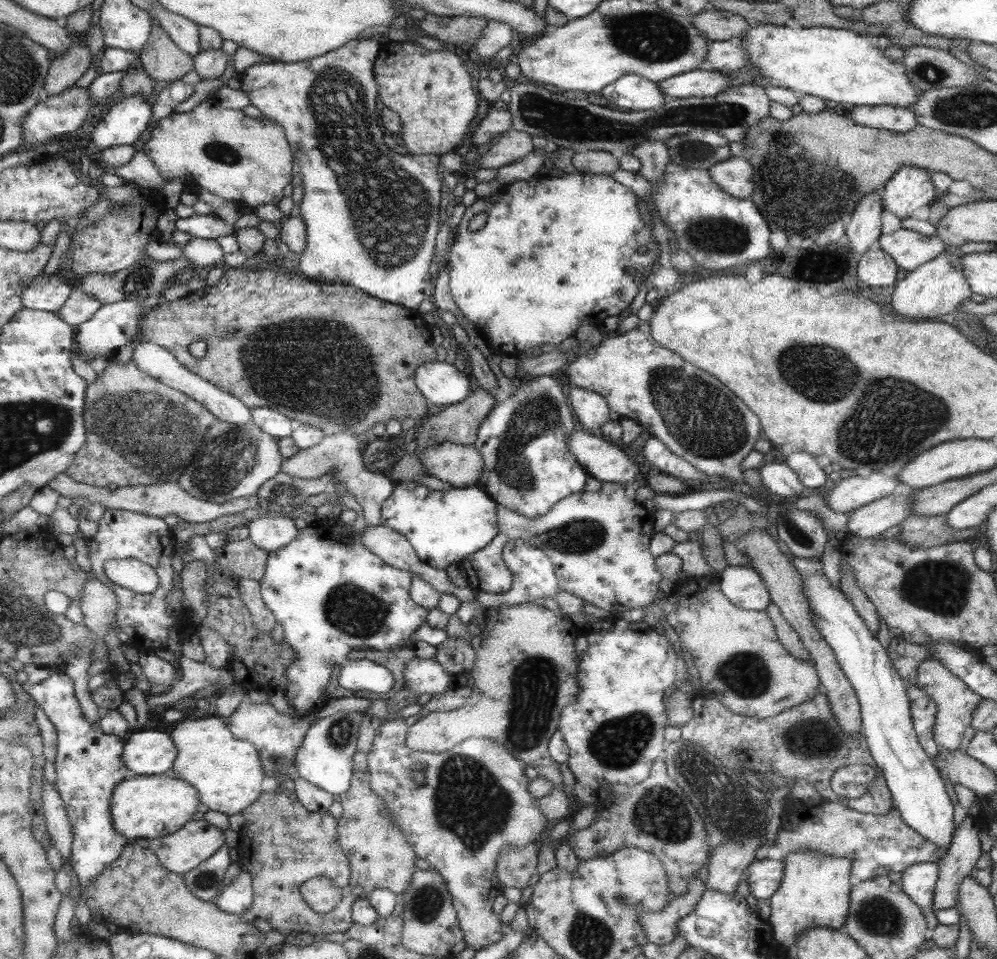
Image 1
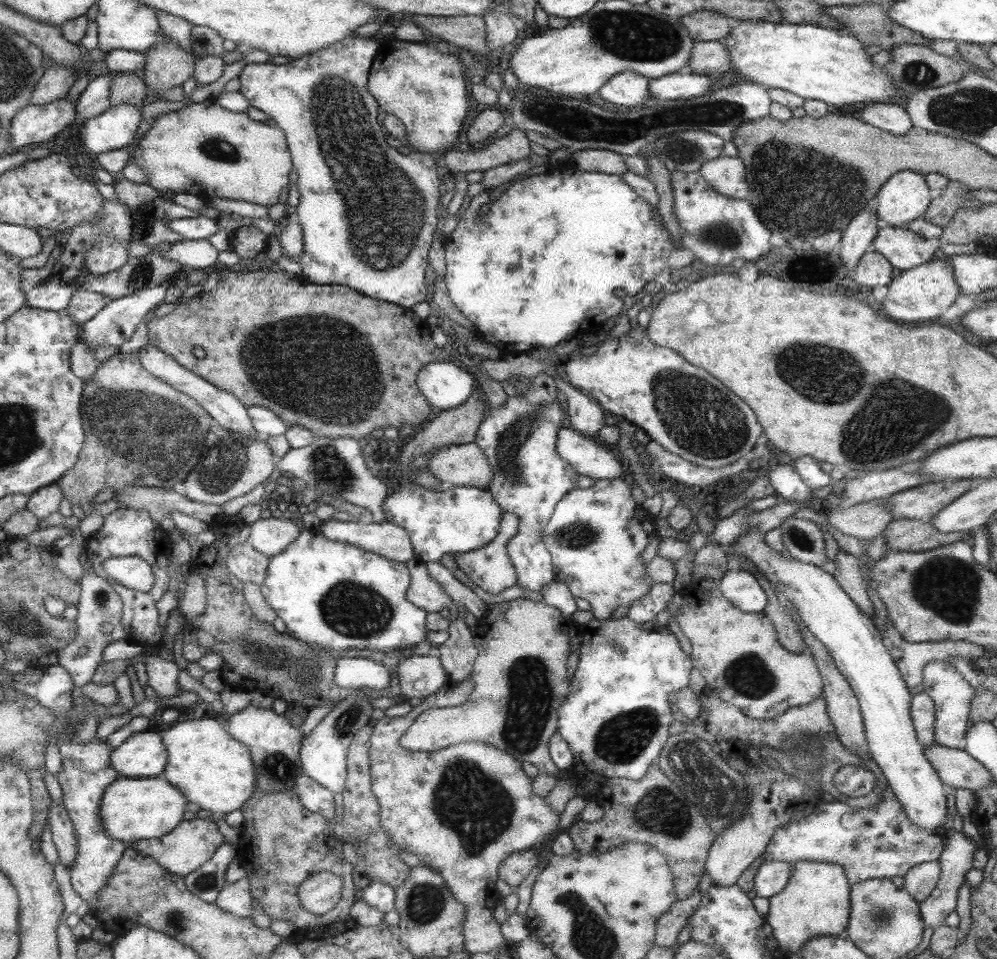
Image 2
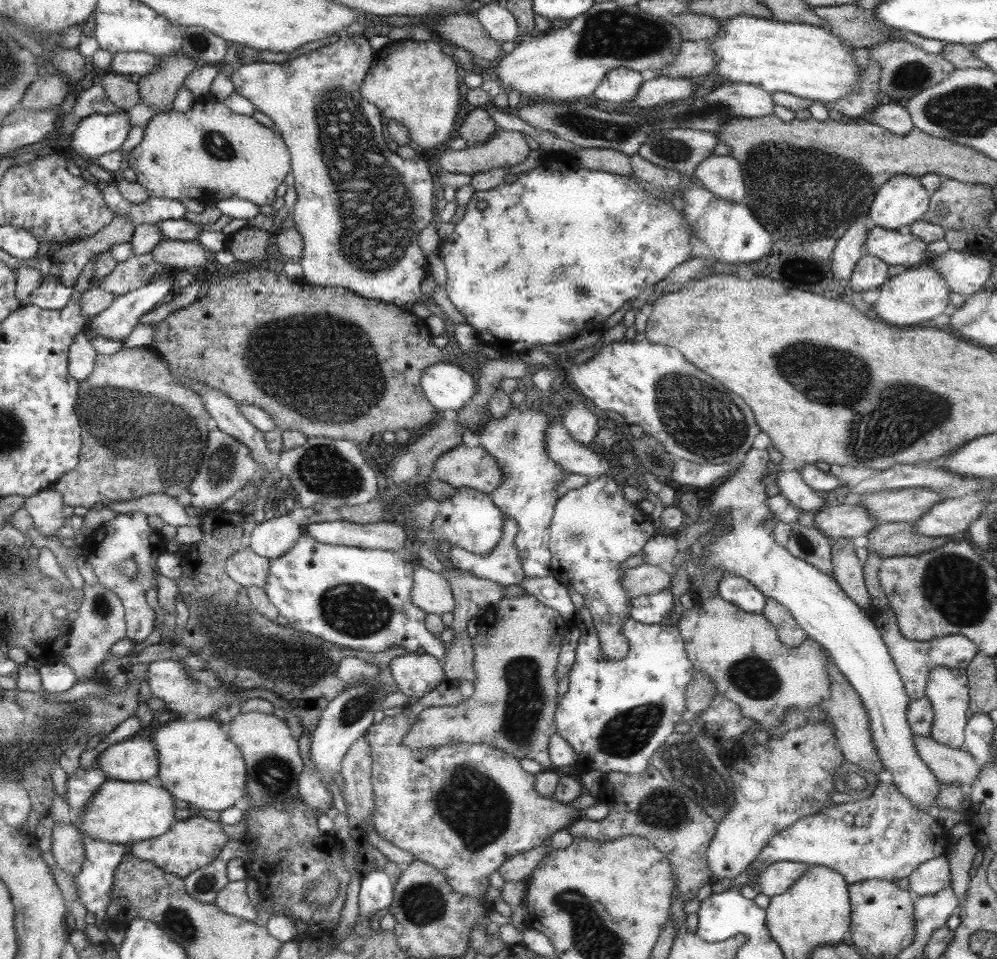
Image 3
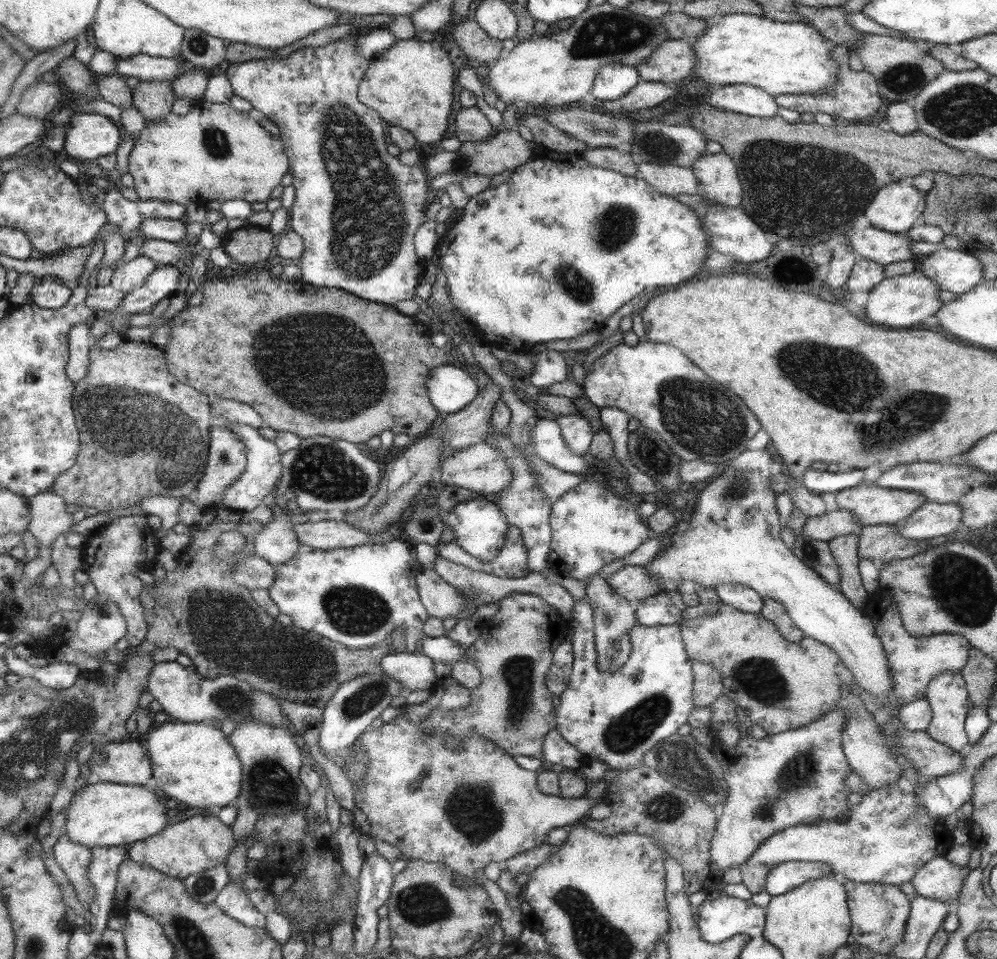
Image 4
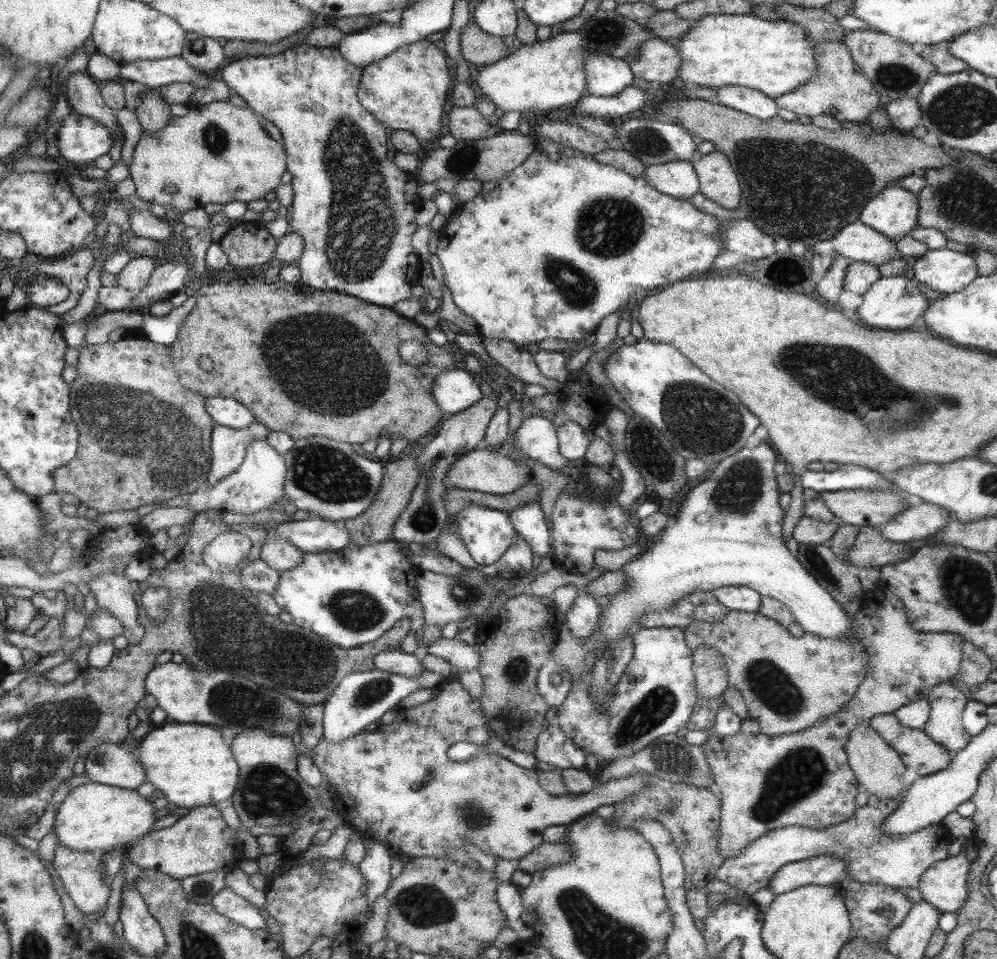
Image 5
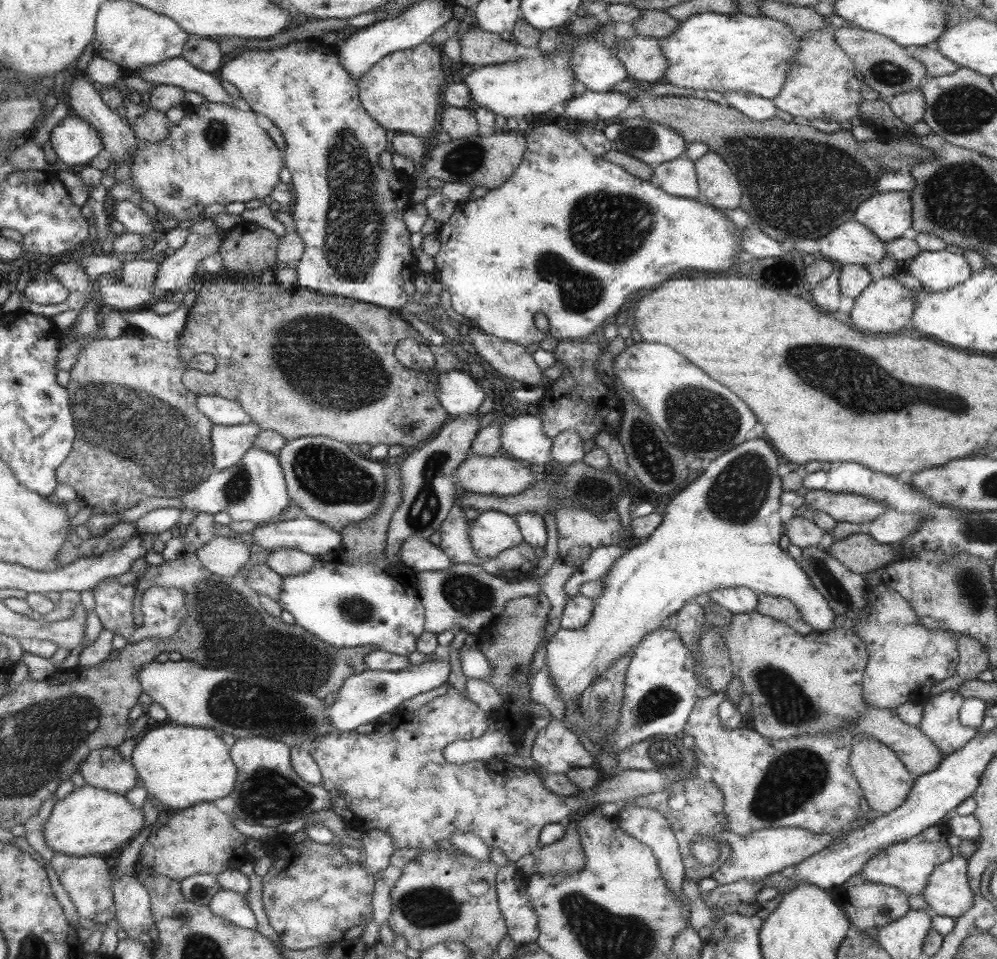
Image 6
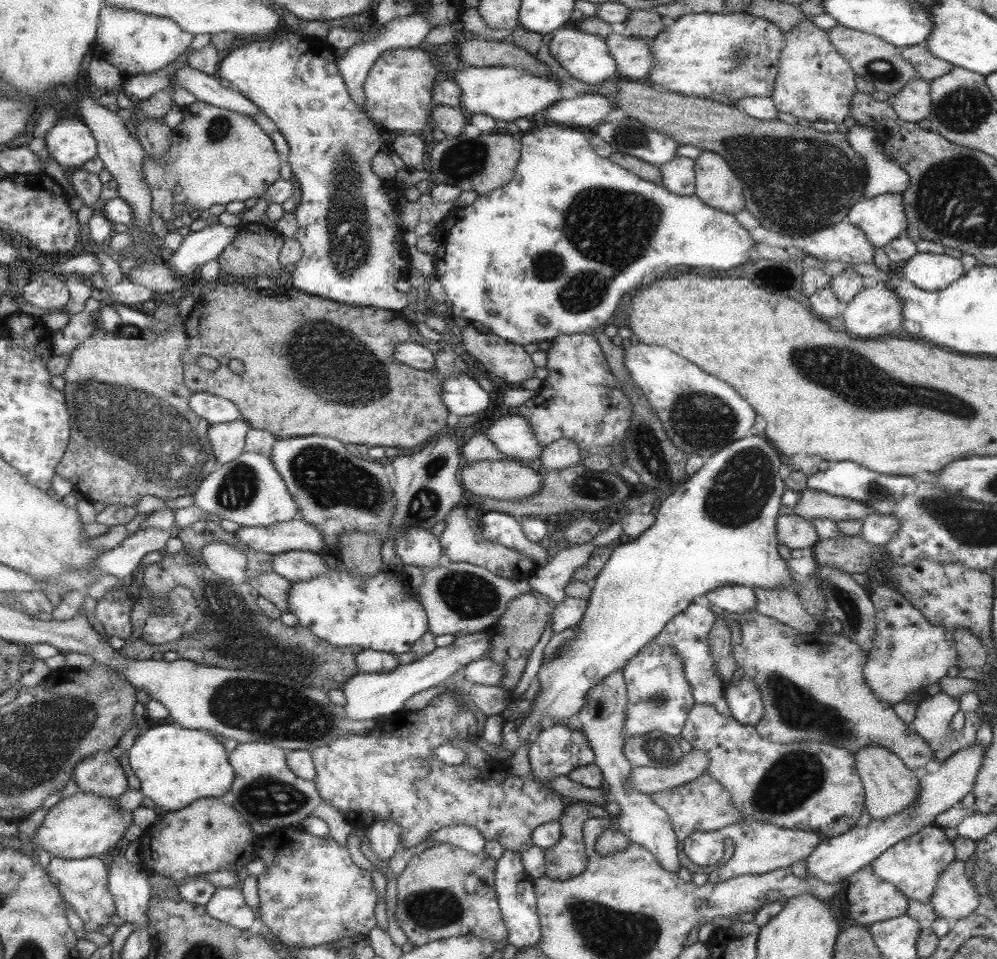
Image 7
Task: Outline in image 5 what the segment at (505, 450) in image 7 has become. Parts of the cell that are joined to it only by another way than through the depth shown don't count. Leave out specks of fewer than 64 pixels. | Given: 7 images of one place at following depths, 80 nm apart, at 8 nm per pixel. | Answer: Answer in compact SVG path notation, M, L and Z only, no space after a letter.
M543 414L529 416L521 420L515 428L514 447L524 457L553 471L565 467L567 458L563 458L558 448L557 430L549 416Z

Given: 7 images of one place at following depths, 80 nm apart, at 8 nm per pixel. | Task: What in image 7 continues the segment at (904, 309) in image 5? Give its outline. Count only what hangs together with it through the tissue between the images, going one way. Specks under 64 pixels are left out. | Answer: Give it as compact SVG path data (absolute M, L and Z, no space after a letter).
M878 281L868 288L862 288L840 314L844 330L861 339L875 339L883 334L893 334L902 324L902 303L890 284Z

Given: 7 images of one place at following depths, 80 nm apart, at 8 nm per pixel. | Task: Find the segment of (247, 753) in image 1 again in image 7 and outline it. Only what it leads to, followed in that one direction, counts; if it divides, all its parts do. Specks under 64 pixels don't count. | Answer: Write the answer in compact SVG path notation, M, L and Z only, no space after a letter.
M163 724L163 726L155 726L148 729L149 732L145 732L143 734L143 730L137 736L134 745L128 751L128 760L134 774L138 777L140 781L140 790L146 795L148 798L152 799L156 806L158 806L162 810L166 811L178 811L182 808L187 808L191 803L194 803L195 800L199 800L199 798L211 798L211 796L221 797L223 794L227 794L231 790L233 780L234 780L234 771L232 764L229 762L229 758L227 758L227 754L225 754L225 746L213 736L213 734L209 734L207 731L203 730L195 730L188 728L177 728L175 724Z

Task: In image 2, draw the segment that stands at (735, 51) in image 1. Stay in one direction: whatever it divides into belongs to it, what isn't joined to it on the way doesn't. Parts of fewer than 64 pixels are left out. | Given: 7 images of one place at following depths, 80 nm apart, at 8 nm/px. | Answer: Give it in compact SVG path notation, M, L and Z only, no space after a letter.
M695 41L685 67L693 74L717 78L721 77L723 72L729 72L728 59L721 41Z

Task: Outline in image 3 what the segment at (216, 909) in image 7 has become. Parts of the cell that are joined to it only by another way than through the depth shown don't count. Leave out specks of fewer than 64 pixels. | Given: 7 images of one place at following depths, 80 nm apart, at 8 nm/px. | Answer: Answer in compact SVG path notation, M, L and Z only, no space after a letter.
M243 879L231 881L220 893L215 902L227 914L239 917L246 921L258 922L257 912L245 894Z

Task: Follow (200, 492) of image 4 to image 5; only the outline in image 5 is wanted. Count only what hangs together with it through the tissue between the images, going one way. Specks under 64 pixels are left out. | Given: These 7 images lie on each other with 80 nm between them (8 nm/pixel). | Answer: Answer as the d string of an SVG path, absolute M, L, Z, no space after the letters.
M250 422L246 427L232 429L228 426L217 425L212 434L213 465L208 480L209 486L219 484L231 472L242 465L246 450L250 444L265 439L269 430L259 422Z

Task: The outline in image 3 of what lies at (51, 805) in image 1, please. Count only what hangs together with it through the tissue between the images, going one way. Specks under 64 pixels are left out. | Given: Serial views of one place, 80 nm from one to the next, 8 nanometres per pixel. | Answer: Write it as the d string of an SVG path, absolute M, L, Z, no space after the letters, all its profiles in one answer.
M55 823L51 837L51 851L58 866L65 873L73 877L78 876L86 861L84 835L73 823Z

